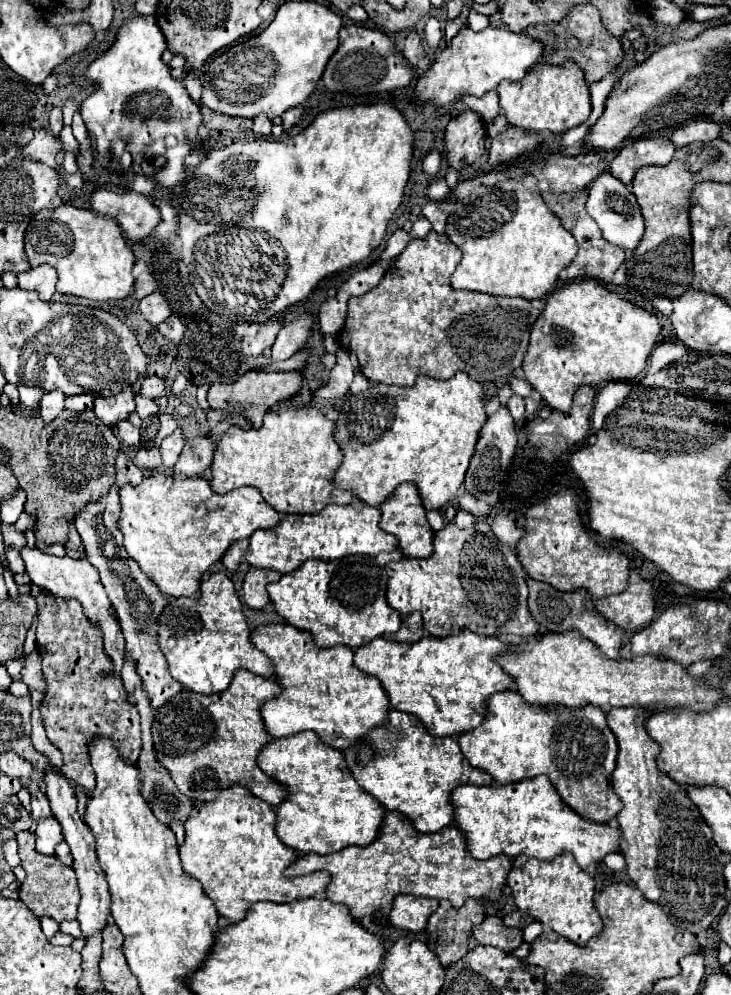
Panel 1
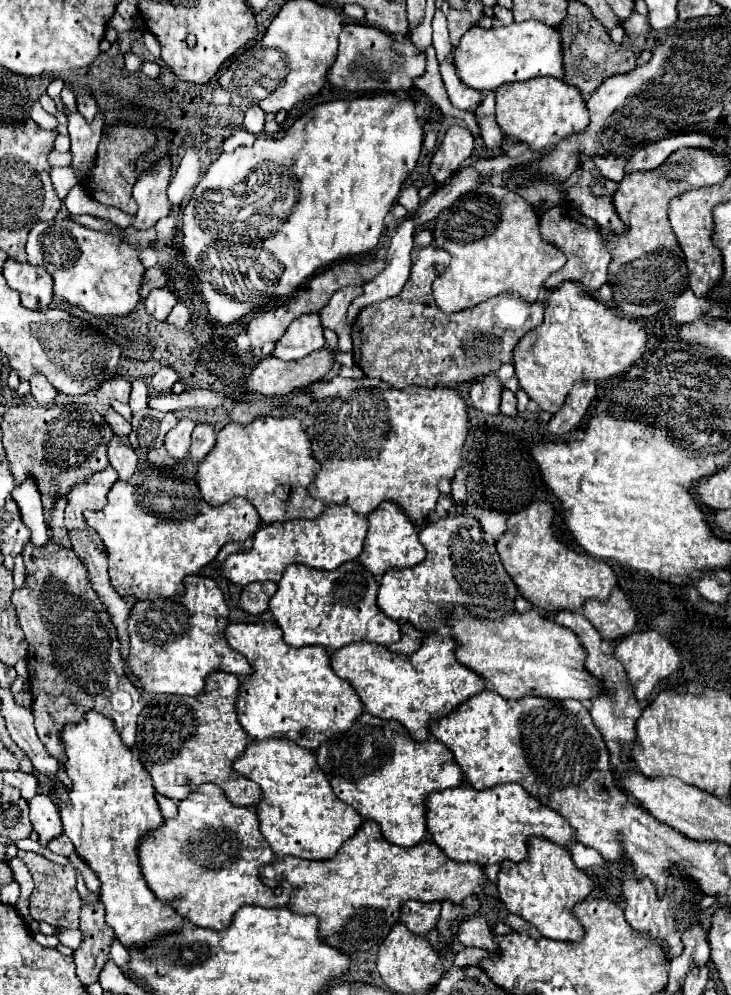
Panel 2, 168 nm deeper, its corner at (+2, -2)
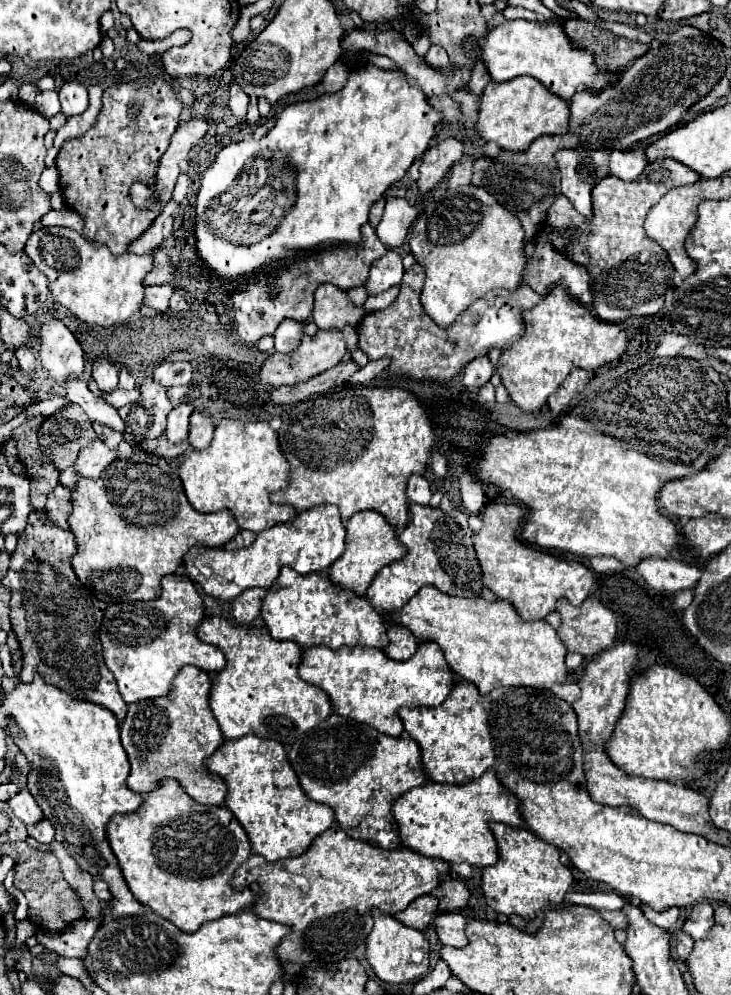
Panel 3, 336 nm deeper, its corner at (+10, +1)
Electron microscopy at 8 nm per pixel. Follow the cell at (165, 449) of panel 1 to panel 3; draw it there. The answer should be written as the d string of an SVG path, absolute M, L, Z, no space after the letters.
M178 403L168 413L168 427L166 427L166 439L170 445L178 445L188 437L188 419L192 415L194 407L192 403Z

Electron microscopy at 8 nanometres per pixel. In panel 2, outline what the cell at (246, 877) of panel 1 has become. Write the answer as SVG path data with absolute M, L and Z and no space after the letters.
M200 784L200 786L196 788L196 792L192 792L188 798L180 800L180 802L178 802L178 814L176 814L176 818L164 820L164 824L158 826L158 830L150 830L150 832L140 840L140 844L138 844L138 860L140 860L140 870L142 870L144 878L146 878L146 884L150 886L150 890L154 892L154 896L156 896L158 900L166 902L166 904L172 904L172 906L176 908L176 912L182 914L182 918L190 920L192 924L196 924L196 926L200 926L200 928L224 930L224 928L228 928L232 916L234 916L242 906L246 906L246 904L254 904L254 906L262 906L262 908L280 908L280 906L286 906L286 902L288 902L288 898L290 898L290 890L282 890L282 894L276 896L276 894L274 894L268 886L264 886L262 880L260 880L258 870L274 860L274 852L270 850L268 842L266 842L264 836L260 834L256 810L254 810L254 808L248 808L248 806L244 806L244 808L232 806L232 804L228 802L228 798L224 796L224 792L222 792L216 784Z

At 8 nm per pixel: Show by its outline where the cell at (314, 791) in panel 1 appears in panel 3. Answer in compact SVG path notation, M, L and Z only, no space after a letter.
M256 735L226 741L210 759L206 759L206 767L224 777L228 785L226 807L246 829L252 849L268 861L300 857L320 833L336 825L334 809L312 801L304 793L298 775L288 761L286 749L278 741Z

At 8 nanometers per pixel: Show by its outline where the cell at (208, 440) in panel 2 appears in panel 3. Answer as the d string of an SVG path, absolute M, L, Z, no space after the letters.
M194 411L190 417L190 435L188 435L192 449L206 449L212 441L212 433L214 433L214 425L210 423L210 419Z

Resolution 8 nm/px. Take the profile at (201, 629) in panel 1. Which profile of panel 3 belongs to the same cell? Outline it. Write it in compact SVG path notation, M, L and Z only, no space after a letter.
M172 573L162 579L162 595L154 601L112 603L102 619L104 661L114 673L120 693L128 703L156 699L170 693L172 683L182 667L196 665L218 673L226 667L226 657L214 645L202 643L196 627L204 619L204 603L190 577Z

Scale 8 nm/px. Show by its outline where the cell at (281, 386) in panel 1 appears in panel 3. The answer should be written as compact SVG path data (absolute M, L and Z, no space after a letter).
M318 331L314 337L304 335L300 349L296 349L294 353L282 355L282 353L274 353L270 355L262 367L260 367L260 383L268 385L268 387L282 387L282 385L296 385L300 381L306 381L310 377L316 377L328 369L332 369L334 365L338 365L346 355L346 343L342 339L340 331Z

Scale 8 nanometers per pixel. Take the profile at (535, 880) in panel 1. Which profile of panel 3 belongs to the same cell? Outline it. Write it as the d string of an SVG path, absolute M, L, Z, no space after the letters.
M490 823L498 841L500 861L482 869L482 891L486 903L502 915L520 915L524 919L536 919L536 913L548 905L560 905L564 895L574 883L572 871L560 863L558 847L542 841L528 829L516 829L504 823Z

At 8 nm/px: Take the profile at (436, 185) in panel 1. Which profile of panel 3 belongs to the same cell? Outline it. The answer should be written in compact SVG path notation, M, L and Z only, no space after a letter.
M429 196L424 199L421 204L414 206L410 205L406 199L400 199L400 197L388 197L386 199L386 211L384 211L384 217L380 221L380 225L376 227L376 233L380 237L380 241L388 247L402 247L404 239L406 239L406 233L410 229L410 225L414 223L416 219L416 211L414 207L420 207L421 211L426 204L432 201L432 197Z

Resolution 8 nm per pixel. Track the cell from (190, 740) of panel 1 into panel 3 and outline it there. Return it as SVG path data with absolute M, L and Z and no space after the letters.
M184 667L178 673L172 691L166 697L146 699L128 705L128 715L122 723L122 747L128 753L132 771L128 777L130 789L140 795L156 791L162 779L176 779L202 805L224 805L228 787L220 775L208 773L204 759L208 759L220 745L224 735L210 709L212 677L204 669Z

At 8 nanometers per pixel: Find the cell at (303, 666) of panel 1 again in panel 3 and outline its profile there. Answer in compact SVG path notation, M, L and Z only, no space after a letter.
M206 617L198 627L198 637L220 647L228 659L226 669L212 679L210 695L212 713L226 739L254 733L262 739L292 745L334 713L330 697L298 675L302 649L294 641L276 641L266 627L234 625L222 617Z

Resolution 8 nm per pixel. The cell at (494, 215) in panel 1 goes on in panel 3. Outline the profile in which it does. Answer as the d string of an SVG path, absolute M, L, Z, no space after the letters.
M462 185L462 187L446 189L440 197L432 199L422 209L416 223L412 225L408 245L416 261L424 263L426 267L422 307L440 327L448 327L470 303L474 303L476 299L480 299L492 289L516 291L526 269L524 229L518 217L506 207L502 207L484 187L476 187L476 185Z

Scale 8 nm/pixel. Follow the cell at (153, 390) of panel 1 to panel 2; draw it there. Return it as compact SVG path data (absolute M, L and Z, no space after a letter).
M162 368L162 370L158 370L158 372L152 376L150 384L152 384L152 390L154 390L154 392L162 394L162 392L168 392L178 380L182 380L182 378L178 376L178 372L174 372L172 368Z

